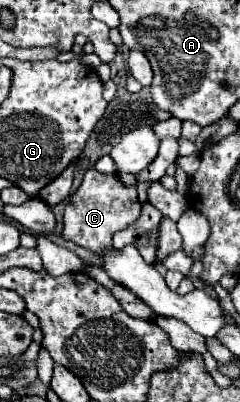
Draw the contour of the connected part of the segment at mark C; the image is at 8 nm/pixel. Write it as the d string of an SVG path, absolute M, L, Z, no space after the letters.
M90 168L84 174L80 188L70 196L64 212L64 240L70 240L94 254L112 246L112 234L118 230L128 228L138 220L142 212L142 204L138 200L136 186L126 186L120 182L116 174L100 174L98 170Z

